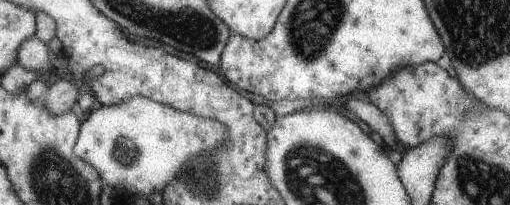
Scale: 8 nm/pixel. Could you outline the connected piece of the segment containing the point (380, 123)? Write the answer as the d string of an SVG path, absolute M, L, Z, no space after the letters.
M347 97L345 105L342 105L351 115L357 117L359 121L363 121L365 125L368 125L371 131L377 132L385 147L388 147L391 150L395 150L403 153L406 149L395 139L393 135L393 129L389 127L389 121L387 117L377 109L373 104L364 103L361 100L357 100L352 97Z

